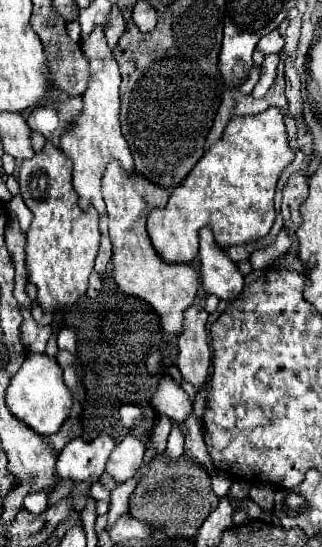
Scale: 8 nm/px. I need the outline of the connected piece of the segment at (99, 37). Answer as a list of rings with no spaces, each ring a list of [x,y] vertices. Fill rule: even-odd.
[[[95,27],[93,33],[87,37],[87,41],[81,45],[85,57],[91,63],[91,81],[87,91],[83,93],[83,113],[71,131],[63,133],[61,137],[61,149],[65,155],[71,157],[73,161],[73,189],[79,195],[79,205],[81,209],[95,207],[99,215],[107,215],[103,195],[101,195],[101,179],[107,169],[107,163],[115,159],[121,169],[127,175],[133,175],[133,157],[129,153],[127,141],[121,133],[121,123],[119,123],[119,85],[121,85],[121,73],[119,65],[113,59],[113,53],[105,41],[103,29]]]

